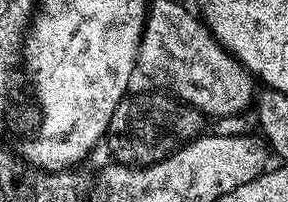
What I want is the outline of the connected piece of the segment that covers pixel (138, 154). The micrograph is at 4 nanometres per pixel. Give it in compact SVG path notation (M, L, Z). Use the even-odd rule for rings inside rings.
M161 90L126 94L115 106L107 133L107 145L113 151L112 159L118 164L148 166L166 160L171 153L190 144L202 135L203 117L198 108L192 108Z

